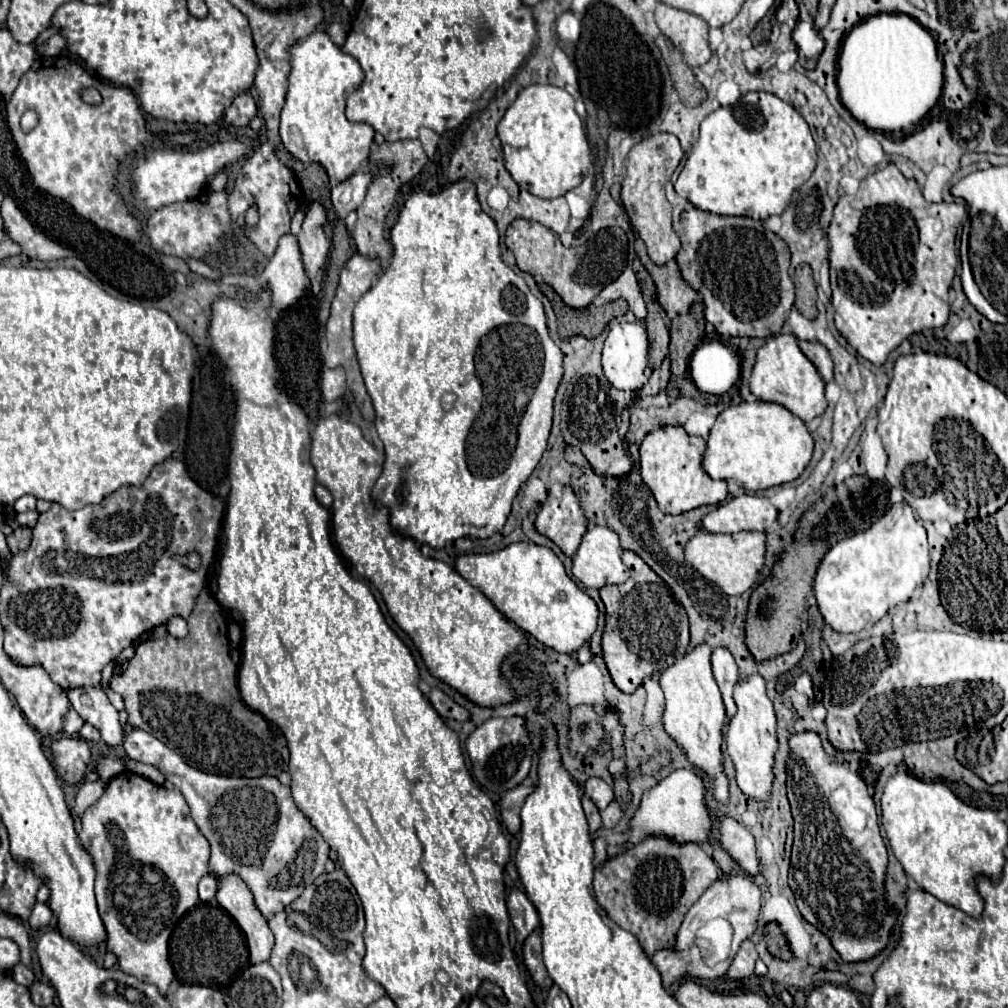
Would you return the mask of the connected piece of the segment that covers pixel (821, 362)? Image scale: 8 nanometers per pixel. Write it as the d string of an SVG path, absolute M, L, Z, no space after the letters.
M802 341L800 349L816 365L822 381L830 383L834 379L834 363L832 363L832 357L830 357L828 349L820 343L808 343L808 341Z

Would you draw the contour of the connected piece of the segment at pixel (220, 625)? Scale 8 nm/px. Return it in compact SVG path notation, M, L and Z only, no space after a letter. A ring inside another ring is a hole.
M208 589L200 591L196 607L188 617L188 627L190 633L182 639L164 635L162 639L140 643L126 671L112 675L108 685L112 691L122 695L126 703L128 723L154 735L174 753L178 753L190 767L204 773L218 773L226 777L262 777L286 771L288 749L272 739L264 717L248 709L240 697L236 683L238 669L230 659L228 625L224 621L220 603L208 593Z

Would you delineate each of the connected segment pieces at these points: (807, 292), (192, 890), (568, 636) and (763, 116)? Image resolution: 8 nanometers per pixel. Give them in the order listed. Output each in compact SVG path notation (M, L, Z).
M808 263L798 265L794 269L794 287L796 287L796 303L794 307L806 317L814 319L818 315L816 309L816 283L812 279L812 267Z
M122 771L106 783L102 797L86 809L78 837L96 867L96 901L106 927L106 949L118 955L118 965L124 973L156 985L166 995L174 979L168 961L168 937L180 915L200 901L196 885L210 867L210 843L190 817L184 795L132 771Z
M512 543L494 553L458 555L456 571L492 599L512 623L554 651L572 653L586 645L596 631L596 603L576 587L566 575L562 561L548 547L536 543Z
M746 93L732 107L720 107L704 117L700 137L692 145L684 169L680 171L674 189L694 207L714 215L738 215L762 221L770 215L780 215L800 185L804 185L816 167L816 145L802 115L772 93Z

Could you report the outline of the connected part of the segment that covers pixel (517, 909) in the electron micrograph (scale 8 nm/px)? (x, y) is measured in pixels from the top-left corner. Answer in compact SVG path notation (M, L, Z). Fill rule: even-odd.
M520 889L510 891L510 895L508 895L508 911L510 911L512 925L516 929L516 939L520 943L524 943L528 939L528 935L532 931L536 931L538 925L540 925L538 911L532 907L530 899Z

